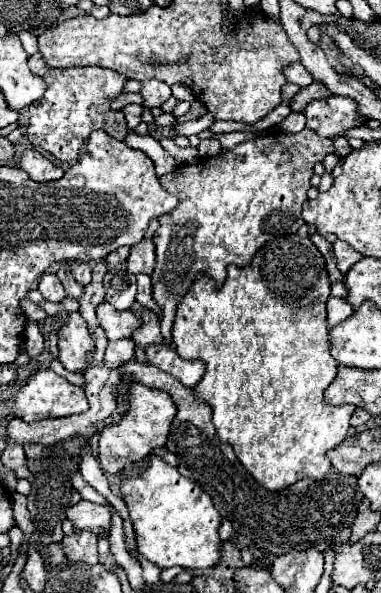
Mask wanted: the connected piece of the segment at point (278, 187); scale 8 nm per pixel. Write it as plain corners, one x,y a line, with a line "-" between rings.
302,129
296,135
288,133
276,133
266,135
262,139
252,139
236,145
232,151
222,151
214,157
200,159
194,165
186,165
182,169
176,169
164,177
160,177
160,185
168,191
178,195
180,203
178,207
160,217
160,227
154,233
154,245
156,245
156,267
152,271
152,297
160,305
160,327
162,337
168,347
172,345
172,325
174,325
174,313
184,297
188,293
188,287
196,281
198,275
208,275
214,279
216,287
222,287
226,279
226,265
234,263
238,267
248,265
254,255
258,253
264,243
268,243
274,235
272,233
296,233
304,221
300,217
302,205
308,199
306,191
310,189
310,177
314,175
312,167
314,163
322,161
324,155
334,153
332,139
324,139
312,129

